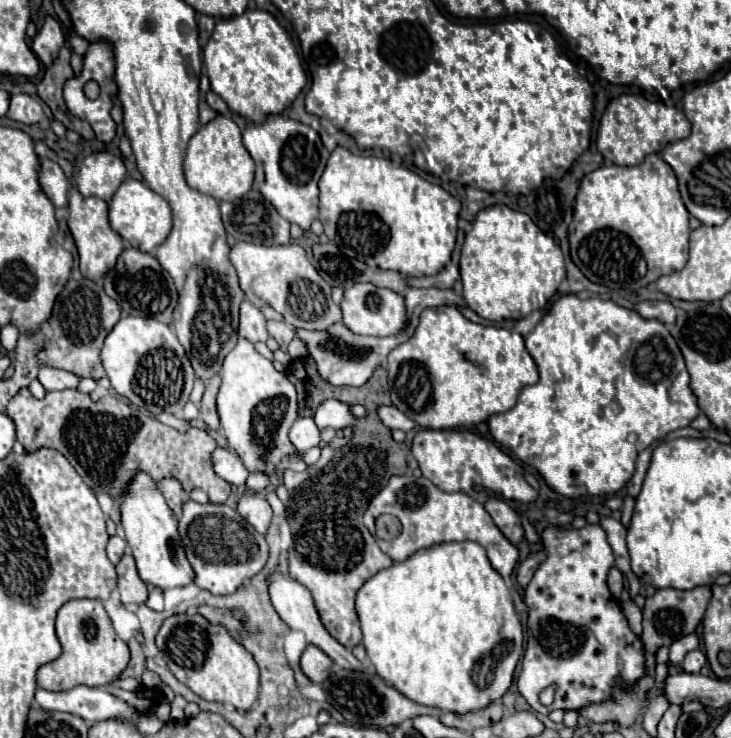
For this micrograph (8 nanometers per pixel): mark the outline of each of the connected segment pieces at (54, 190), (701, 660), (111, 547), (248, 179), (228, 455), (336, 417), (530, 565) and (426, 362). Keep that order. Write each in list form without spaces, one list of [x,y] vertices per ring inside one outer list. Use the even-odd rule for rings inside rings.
[[[41,157],[39,159],[39,183],[43,193],[51,199],[51,203],[55,207],[67,207],[67,191],[69,191],[69,181],[63,173],[63,169],[59,167],[59,163]]]
[[[691,651],[691,653],[687,653],[685,655],[685,659],[683,659],[683,669],[687,671],[687,673],[697,673],[703,665],[707,663],[707,657],[703,655],[703,651]]]
[[[111,537],[109,545],[107,545],[107,557],[111,563],[117,563],[123,557],[125,551],[125,541],[121,537]]]
[[[217,115],[191,137],[185,151],[183,169],[189,187],[211,195],[217,201],[241,199],[245,193],[249,193],[255,175],[255,163],[243,145],[243,133],[237,123],[225,115]]]
[[[217,447],[213,451],[211,465],[213,465],[215,475],[219,475],[221,479],[225,479],[231,485],[245,485],[245,481],[249,477],[249,471],[243,467],[241,459],[233,451],[223,449],[223,447]]]
[[[327,399],[321,403],[321,407],[315,413],[315,423],[319,429],[345,429],[353,423],[355,417],[363,417],[365,409],[361,405],[355,405],[353,409],[345,403],[339,403],[337,399]]]
[[[541,549],[541,551],[529,555],[529,557],[519,565],[519,569],[517,569],[517,583],[519,583],[521,587],[525,587],[525,585],[531,581],[535,569],[545,561],[545,557],[547,557],[547,553]]]
[[[451,305],[427,307],[421,313],[421,321],[415,335],[389,353],[387,371],[389,371],[389,391],[393,405],[425,429],[455,429],[487,421],[491,415],[511,409],[515,405],[519,391],[539,381],[537,365],[531,359],[529,351],[525,349],[523,337],[517,331],[511,331],[507,327],[473,323],[465,319],[457,307]],[[457,353],[463,355],[463,359],[467,359],[469,365],[457,363]],[[445,361],[451,361],[449,365],[453,367],[455,373],[445,373],[445,367],[449,367],[445,365]]]

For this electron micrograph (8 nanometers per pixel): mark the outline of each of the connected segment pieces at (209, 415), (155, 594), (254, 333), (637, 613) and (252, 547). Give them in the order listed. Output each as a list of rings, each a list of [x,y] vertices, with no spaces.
[[[219,375],[211,377],[207,381],[207,387],[201,399],[201,417],[207,423],[207,427],[213,431],[219,429],[219,419],[217,419],[217,409],[215,409],[215,395],[219,391],[219,385],[221,385],[221,377]]]
[[[149,587],[147,607],[153,611],[161,611],[163,609],[163,591],[157,591],[157,587]]]
[[[243,301],[241,303],[241,323],[239,323],[239,337],[257,343],[257,341],[267,341],[267,329],[265,329],[265,317],[261,315],[261,311],[249,303]]]
[[[632,600],[620,602],[620,606],[628,620],[631,630],[640,637],[643,632],[642,610]]]
[[[187,501],[183,515],[179,517],[181,545],[185,547],[187,559],[191,561],[197,579],[195,583],[213,595],[233,595],[247,579],[255,577],[267,563],[269,545],[261,533],[255,531],[235,509],[229,505],[199,505]]]

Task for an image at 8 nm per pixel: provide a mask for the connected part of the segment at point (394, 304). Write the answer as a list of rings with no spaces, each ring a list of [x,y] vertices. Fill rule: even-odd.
[[[357,283],[351,289],[345,289],[341,309],[345,327],[349,327],[357,335],[375,335],[375,337],[397,335],[407,323],[405,297],[397,291],[375,287],[373,283]]]

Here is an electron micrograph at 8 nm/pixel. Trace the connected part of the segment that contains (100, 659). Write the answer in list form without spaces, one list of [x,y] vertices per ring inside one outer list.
[[[73,599],[65,603],[57,613],[57,639],[63,653],[37,671],[37,685],[41,689],[69,691],[77,685],[105,687],[111,685],[129,665],[129,647],[115,635],[111,617],[97,599]]]

